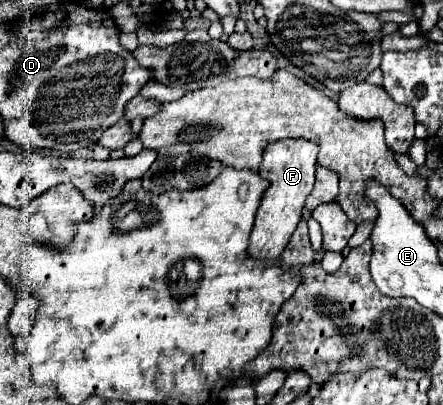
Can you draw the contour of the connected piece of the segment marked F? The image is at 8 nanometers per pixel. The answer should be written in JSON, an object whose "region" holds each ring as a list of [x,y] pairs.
{"region":[[[283,138],[267,144],[263,152],[263,162],[259,166],[259,174],[271,182],[271,186],[265,190],[261,206],[255,216],[255,226],[249,238],[247,254],[253,260],[267,260],[277,262],[283,248],[287,246],[291,234],[295,232],[301,210],[305,206],[305,198],[313,190],[315,182],[315,166],[317,166],[317,152],[319,144],[315,140],[299,140],[299,138]]]}

